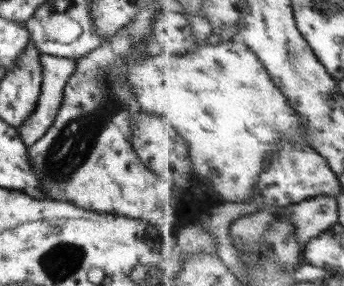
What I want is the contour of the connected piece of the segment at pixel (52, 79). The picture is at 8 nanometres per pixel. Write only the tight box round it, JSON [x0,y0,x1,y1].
[16,55,76,147]

